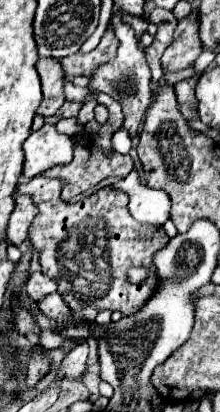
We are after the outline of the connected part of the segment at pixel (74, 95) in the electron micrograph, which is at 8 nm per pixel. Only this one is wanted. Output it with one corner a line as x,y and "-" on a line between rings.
64,73
64,93
65,99
71,102
84,103
89,97
89,91
85,87
75,86
69,79
68,74

